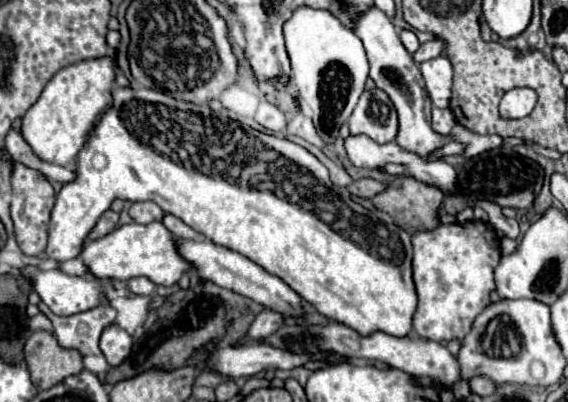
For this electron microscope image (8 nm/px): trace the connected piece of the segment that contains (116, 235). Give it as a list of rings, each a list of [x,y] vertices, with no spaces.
[[[158,221],[148,225],[120,225],[100,239],[84,241],[80,259],[96,279],[128,281],[132,277],[146,277],[156,285],[174,285],[184,271],[190,271],[190,265],[174,249],[174,235],[166,233],[166,227]]]

